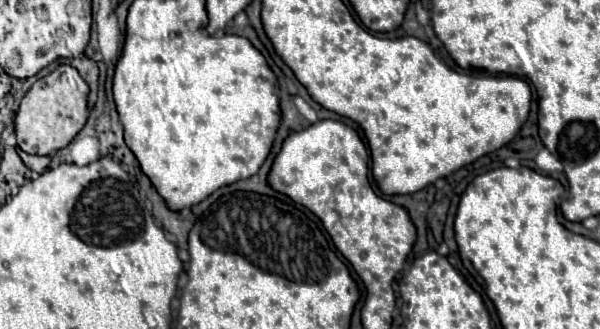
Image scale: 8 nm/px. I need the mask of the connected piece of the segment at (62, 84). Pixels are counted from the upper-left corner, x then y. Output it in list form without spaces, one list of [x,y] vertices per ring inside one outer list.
[[[58,65],[50,75],[38,79],[16,113],[18,147],[30,155],[52,155],[66,147],[88,119],[88,93],[88,83],[70,65]]]

